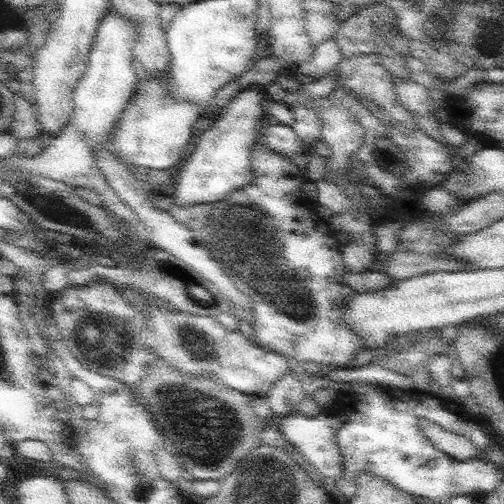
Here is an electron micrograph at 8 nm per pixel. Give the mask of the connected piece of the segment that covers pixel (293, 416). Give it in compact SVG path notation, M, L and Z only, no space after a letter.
M299 411L275 419L282 434L304 455L304 458L320 472L326 482L335 483L344 472L343 454L337 441L337 430L346 418L332 411L322 412L318 416L306 416Z

